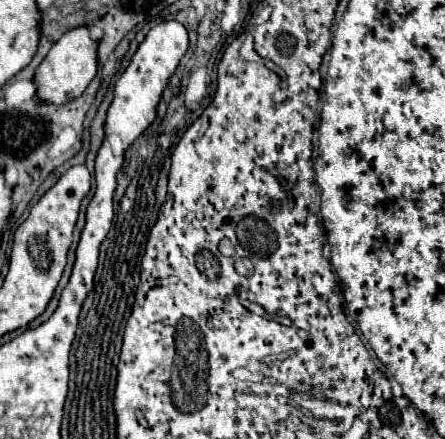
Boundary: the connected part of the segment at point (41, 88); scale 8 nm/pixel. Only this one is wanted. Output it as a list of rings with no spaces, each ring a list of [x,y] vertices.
[[[78,26],[68,30],[48,52],[44,62],[38,66],[34,82],[36,82],[36,94],[42,102],[52,104],[64,104],[66,100],[78,98],[84,94],[92,78],[98,70],[98,42],[90,38],[88,26]]]

